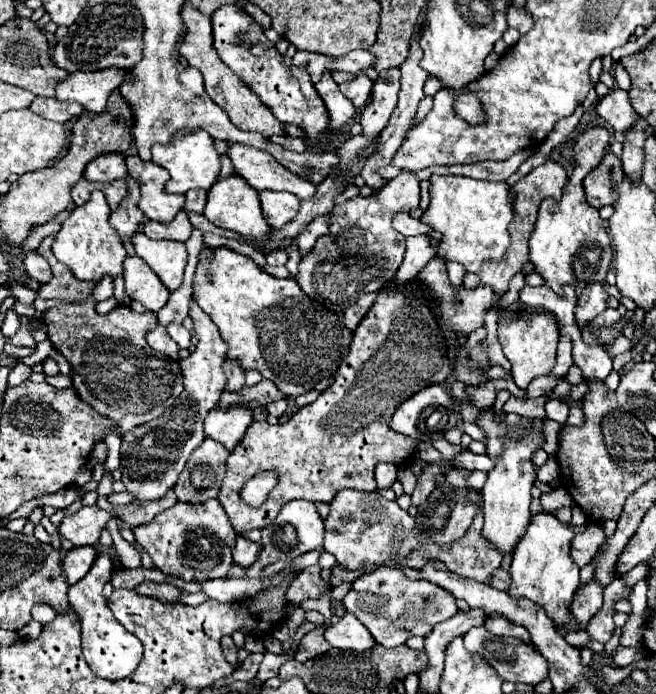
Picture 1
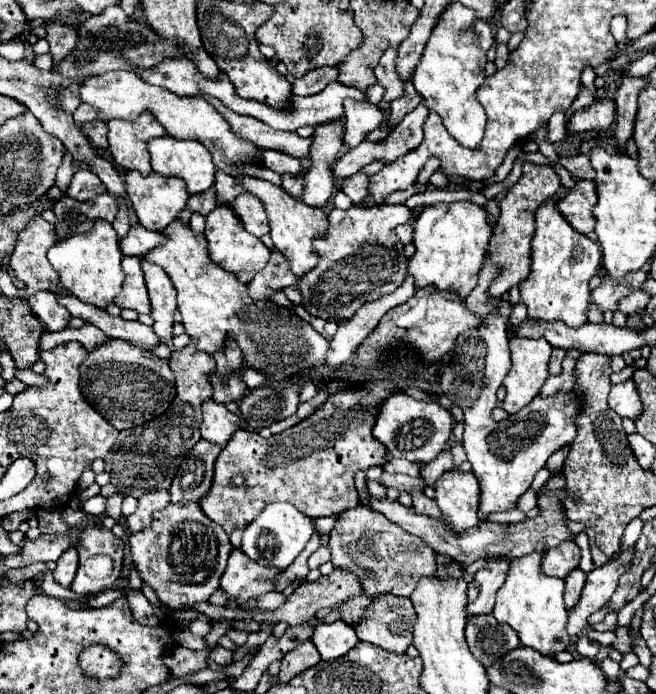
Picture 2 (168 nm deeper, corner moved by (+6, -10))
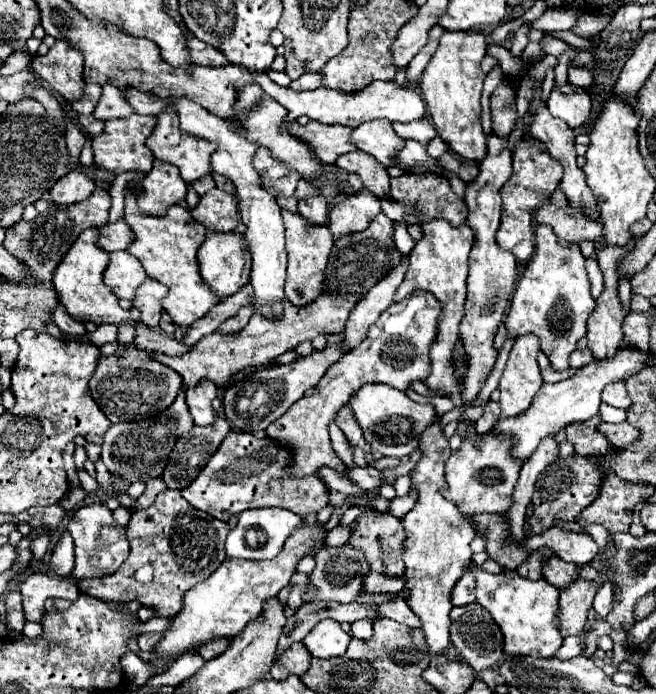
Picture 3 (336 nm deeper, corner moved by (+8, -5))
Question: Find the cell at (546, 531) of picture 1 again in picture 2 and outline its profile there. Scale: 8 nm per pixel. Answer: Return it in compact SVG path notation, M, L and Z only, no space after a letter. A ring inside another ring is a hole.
M532 552L522 558L510 560L510 568L504 584L496 594L496 606L492 610L498 622L512 626L524 646L538 650L540 654L554 656L566 650L570 636L566 632L566 606L564 606L564 580L542 574L544 552Z

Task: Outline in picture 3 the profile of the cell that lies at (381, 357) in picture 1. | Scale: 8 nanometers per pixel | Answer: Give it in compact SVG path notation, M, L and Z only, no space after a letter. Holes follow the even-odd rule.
M232 431L224 439L224 445L220 445L216 451L216 457L212 457L212 461L208 461L208 465L198 473L196 481L192 481L192 485L180 493L190 505L210 513L220 521L228 521L232 515L256 507L280 507L304 519L308 513L320 511L328 505L328 489L316 475L304 479L292 479L284 475L288 459L290 449L278 441L268 437L258 439L250 433Z

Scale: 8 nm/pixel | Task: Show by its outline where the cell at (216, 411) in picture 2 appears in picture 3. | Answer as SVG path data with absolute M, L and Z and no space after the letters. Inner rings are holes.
M202 379L198 385L186 389L186 405L196 425L212 425L216 411L212 409L212 399L218 387L210 379Z

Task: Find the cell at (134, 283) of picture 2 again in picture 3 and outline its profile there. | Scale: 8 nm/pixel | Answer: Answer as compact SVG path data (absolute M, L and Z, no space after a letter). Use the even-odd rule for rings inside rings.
M116 251L110 255L110 261L104 271L104 283L112 289L118 299L128 299L142 285L146 273L140 261L128 251Z

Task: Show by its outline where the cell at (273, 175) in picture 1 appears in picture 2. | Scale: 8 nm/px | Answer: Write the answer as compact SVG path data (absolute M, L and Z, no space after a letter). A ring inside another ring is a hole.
M244 176L244 178L236 178L236 182L250 194L258 196L264 204L266 204L266 214L268 214L268 220L270 220L270 236L272 236L272 242L276 246L276 250L280 250L288 262L290 262L290 268L296 276L302 276L306 274L306 270L312 270L314 264L318 262L314 250L312 250L312 238L316 238L318 234L326 232L328 228L328 220L326 220L326 214L322 208L312 208L312 206L306 206L304 202L296 200L294 196L290 196L284 188L268 182L268 180L260 180L260 178L252 178L252 176Z

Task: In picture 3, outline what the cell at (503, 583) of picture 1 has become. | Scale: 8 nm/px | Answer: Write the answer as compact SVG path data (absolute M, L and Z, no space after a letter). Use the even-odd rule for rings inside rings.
M464 573L454 589L452 589L452 605L458 607L458 605L470 605L476 601L476 595L474 595L474 581L472 581L472 573Z

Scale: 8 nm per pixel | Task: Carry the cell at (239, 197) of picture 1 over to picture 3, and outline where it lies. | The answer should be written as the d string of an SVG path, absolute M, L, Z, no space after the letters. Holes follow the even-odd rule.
M208 233L198 249L198 269L204 283L216 293L220 301L238 293L250 281L250 253L240 233Z

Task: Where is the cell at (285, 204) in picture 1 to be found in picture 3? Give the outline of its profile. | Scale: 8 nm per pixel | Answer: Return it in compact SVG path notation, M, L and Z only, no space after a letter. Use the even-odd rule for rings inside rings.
M218 187L204 193L190 213L194 221L214 233L228 233L240 223L240 217L236 217L236 197Z

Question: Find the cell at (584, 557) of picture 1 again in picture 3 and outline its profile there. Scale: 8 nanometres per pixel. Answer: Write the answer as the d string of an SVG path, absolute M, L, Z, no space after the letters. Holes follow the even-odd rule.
M538 549L536 553L532 553L532 557L528 557L528 561L524 561L520 567L516 567L516 573L520 573L520 575L526 577L526 579L532 579L532 581L540 579L540 577L542 577L542 573L540 573L540 569L542 569L542 559L544 559L546 555L548 555L546 549Z

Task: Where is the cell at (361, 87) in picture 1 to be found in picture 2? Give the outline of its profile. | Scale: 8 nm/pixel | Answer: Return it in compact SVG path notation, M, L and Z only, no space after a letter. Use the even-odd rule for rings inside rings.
M346 100L344 112L346 112L344 144L350 148L358 146L370 130L378 128L384 122L384 112L380 112L378 106L364 100Z

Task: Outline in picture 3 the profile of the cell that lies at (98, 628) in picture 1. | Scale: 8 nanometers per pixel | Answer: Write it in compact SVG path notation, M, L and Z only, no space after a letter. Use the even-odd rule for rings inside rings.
M104 503L84 505L78 511L74 511L74 515L68 523L68 531L76 545L76 567L72 571L72 575L76 579L102 577L102 575L114 573L128 559L130 547L128 547L128 539L126 539L126 529L114 521L112 511ZM102 525L108 525L108 529L104 529Z

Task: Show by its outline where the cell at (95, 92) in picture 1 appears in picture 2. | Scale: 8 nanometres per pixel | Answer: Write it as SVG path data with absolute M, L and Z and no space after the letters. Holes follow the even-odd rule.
M120 70L120 72L108 72L108 74L102 74L102 76L88 78L80 86L80 102L94 106L98 110L98 120L102 120L102 122L112 120L112 118L134 120L144 110L148 110L160 120L160 124L166 128L166 132L170 136L174 136L178 140L198 140L198 142L206 144L206 148L210 150L210 154L214 158L214 166L232 174L232 176L242 176L242 172L232 170L230 164L250 162L254 158L260 160L258 148L252 146L250 142L238 138L236 134L232 134L232 130L230 130L228 122L224 122L222 114L218 114L214 110L214 106L204 102L200 96L178 98L176 94L168 92L162 86L152 86L152 84L144 82L142 78L138 78L136 72Z

